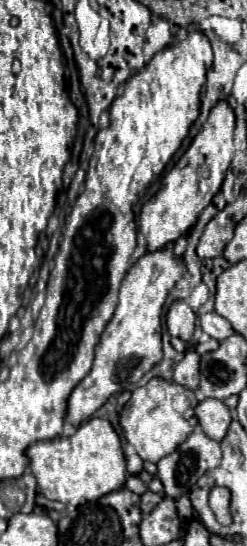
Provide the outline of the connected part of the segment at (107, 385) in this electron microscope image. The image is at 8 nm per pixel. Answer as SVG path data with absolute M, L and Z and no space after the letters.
M172 244L160 252L144 254L126 274L122 286L120 286L120 302L116 306L116 312L112 320L108 322L106 330L100 336L100 342L94 348L94 366L90 374L72 390L68 398L68 410L66 410L66 422L72 426L80 426L84 420L88 420L112 394L118 390L124 390L128 384L136 384L154 364L162 360L162 306L166 302L166 296L170 288L184 276L184 262L174 258Z

